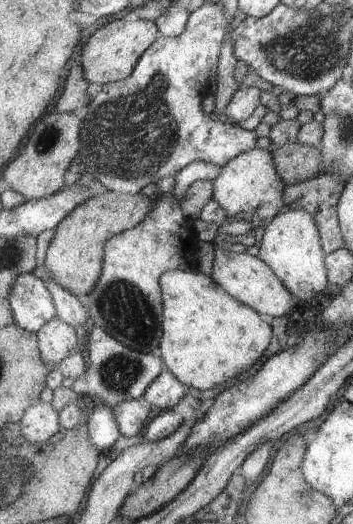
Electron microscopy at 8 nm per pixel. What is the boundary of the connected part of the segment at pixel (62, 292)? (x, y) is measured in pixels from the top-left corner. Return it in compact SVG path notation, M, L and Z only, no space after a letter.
M49 271L46 276L49 276L47 283L56 302L57 318L73 327L90 326L90 313L85 301L64 288Z

